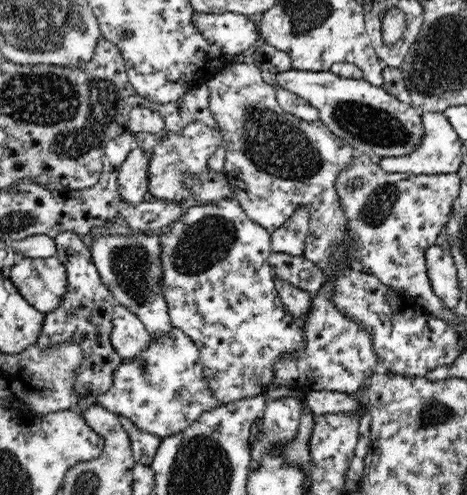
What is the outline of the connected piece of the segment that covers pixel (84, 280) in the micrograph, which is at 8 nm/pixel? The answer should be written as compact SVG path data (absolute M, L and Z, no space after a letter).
M66 231L57 234L54 238L57 244L57 251L55 256L63 262L66 269L66 275L68 275L68 290L66 294L62 296L62 302L56 310L52 312L44 313L44 322L41 330L42 336L38 340L38 344L43 350L48 348L56 348L60 344L66 344L66 342L74 342L77 346L80 346L83 351L82 362L80 366L76 368L76 376L74 376L74 391L78 395L82 395L82 398L90 396L98 396L104 394L106 390L112 388L112 382L114 382L114 372L116 366L120 364L121 358L110 341L110 334L112 334L112 316L117 305L112 297L112 293L106 289L106 286L102 285L102 278L99 276L96 265L92 262L92 257L88 246L84 244L82 238L76 233Z

